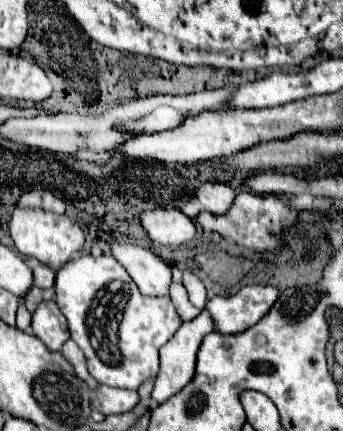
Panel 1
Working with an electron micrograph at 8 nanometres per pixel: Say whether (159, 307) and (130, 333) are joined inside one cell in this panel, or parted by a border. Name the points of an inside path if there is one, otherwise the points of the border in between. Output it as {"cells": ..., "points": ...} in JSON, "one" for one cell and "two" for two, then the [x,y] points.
{"cells":"one","points":[[138,318]]}

